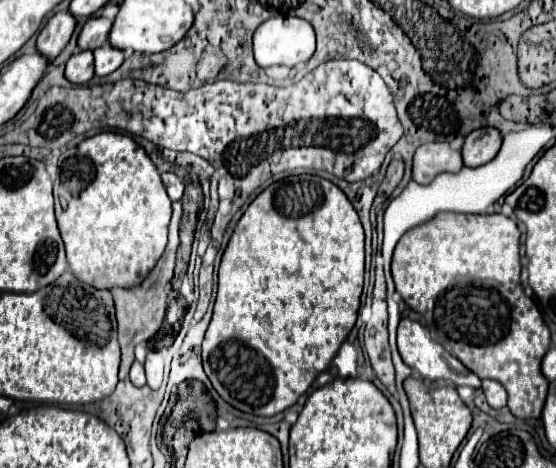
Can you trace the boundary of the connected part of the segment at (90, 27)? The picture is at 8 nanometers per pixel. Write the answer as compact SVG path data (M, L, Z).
M91 17L81 33L79 33L79 39L77 39L77 47L81 51L89 49L89 51L95 51L97 47L105 45L107 43L107 35L109 35L109 29L111 29L111 19L105 19L105 17Z

